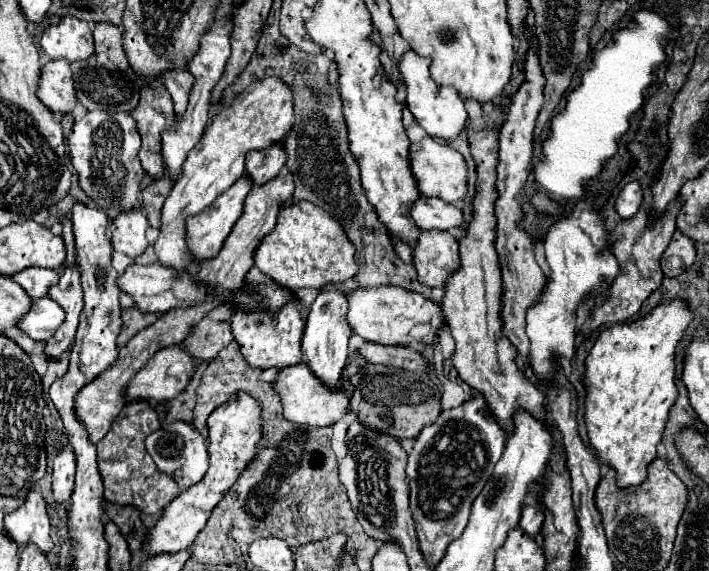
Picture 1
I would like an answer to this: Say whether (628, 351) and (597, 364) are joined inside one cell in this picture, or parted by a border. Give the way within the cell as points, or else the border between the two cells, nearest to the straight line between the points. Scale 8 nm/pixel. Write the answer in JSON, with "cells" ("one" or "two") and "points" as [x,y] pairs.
{"cells":"one","points":[[612,361]]}

